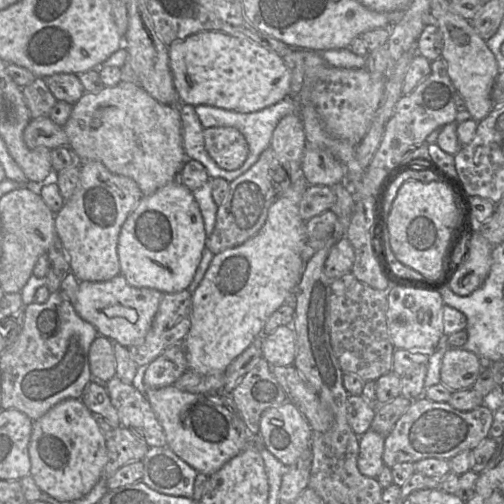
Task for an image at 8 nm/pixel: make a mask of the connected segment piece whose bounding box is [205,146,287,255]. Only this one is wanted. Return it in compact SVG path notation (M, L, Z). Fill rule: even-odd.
M269 146L258 161L230 184L226 200L217 209L214 230L206 240L206 248L214 255L237 247L252 238L263 227L270 206L279 195L279 185L287 178L287 172L276 159Z

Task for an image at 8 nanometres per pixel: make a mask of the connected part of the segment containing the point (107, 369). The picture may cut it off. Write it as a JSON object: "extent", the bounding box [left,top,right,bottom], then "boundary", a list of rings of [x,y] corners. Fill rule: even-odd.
{"extent":[89,335,116,385],"boundary":[[[98,335],[89,349],[89,366],[92,380],[104,385],[116,375],[116,358],[113,342]]]}

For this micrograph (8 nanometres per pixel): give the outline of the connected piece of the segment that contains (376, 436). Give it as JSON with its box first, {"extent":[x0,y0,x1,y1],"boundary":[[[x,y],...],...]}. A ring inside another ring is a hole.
{"extent":[357,429,384,478],"boundary":[[[372,429],[359,436],[357,466],[361,474],[373,478],[379,475],[384,466],[384,440],[384,436]]]}

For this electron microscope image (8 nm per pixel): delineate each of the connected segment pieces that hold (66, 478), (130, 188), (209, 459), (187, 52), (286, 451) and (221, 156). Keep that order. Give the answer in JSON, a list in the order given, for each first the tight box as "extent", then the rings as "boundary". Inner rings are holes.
[{"extent":[29,398,107,502],"boundary":[[[69,398],[33,421],[29,456],[30,475],[41,491],[67,502],[86,496],[103,476],[107,448],[97,417],[80,399]]]},{"extent":[55,161,143,281],"boundary":[[[80,161],[80,164],[79,184],[71,198],[66,200],[63,207],[55,214],[55,228],[58,239],[61,240],[68,255],[70,272],[76,276],[78,281],[108,281],[121,274],[118,257],[120,230],[143,194],[133,179],[112,173],[99,161]]]},{"extent":[144,385,251,476],"boundary":[[[170,385],[158,389],[147,389],[144,394],[163,428],[166,446],[198,473],[211,476],[250,444],[251,435],[232,400],[231,394],[223,390],[193,394],[179,390],[175,385]]]},{"extent":[169,31,291,113],"boundary":[[[203,31],[169,46],[174,87],[183,104],[208,105],[239,113],[258,112],[290,95],[291,74],[284,60],[248,37]]]},{"extent":[259,401,312,466],"boundary":[[[289,401],[265,410],[260,418],[259,434],[265,447],[286,466],[311,448],[312,432],[307,420]]]},{"extent":[204,127,249,171],"boundary":[[[233,127],[205,128],[204,143],[215,163],[228,171],[242,167],[249,154],[246,138]]]}]

